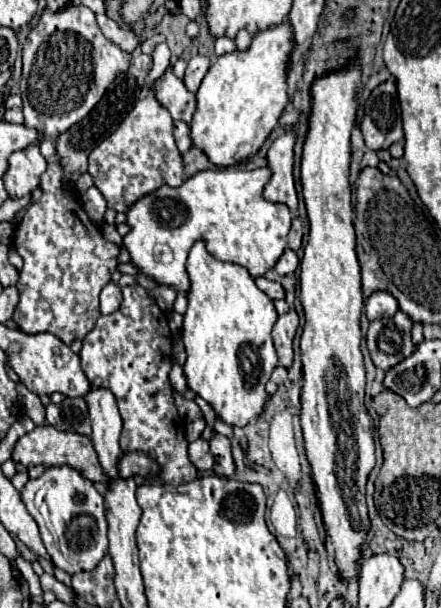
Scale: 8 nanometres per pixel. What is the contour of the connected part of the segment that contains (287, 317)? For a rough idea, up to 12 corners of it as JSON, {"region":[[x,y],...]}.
{"region":[[296,310],[282,314],[272,330],[280,364],[290,368],[292,340],[298,330]]}

